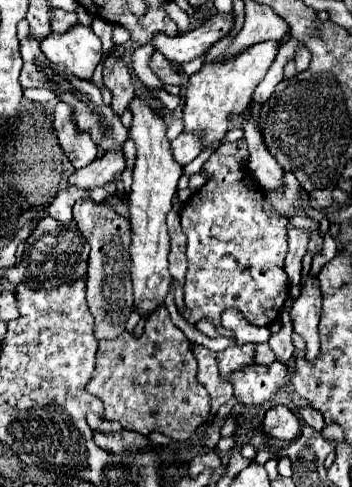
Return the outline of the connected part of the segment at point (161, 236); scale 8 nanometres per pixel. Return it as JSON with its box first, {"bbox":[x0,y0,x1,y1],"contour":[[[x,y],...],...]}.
{"bbox":[129,97,183,315],"contour":[[[133,97],[129,109],[133,113],[129,137],[135,141],[135,149],[137,149],[137,161],[133,167],[133,185],[129,195],[129,213],[131,213],[131,231],[133,231],[131,279],[135,293],[135,307],[141,315],[149,315],[157,305],[163,305],[163,299],[169,291],[169,281],[171,281],[171,275],[167,271],[169,235],[167,235],[165,215],[171,209],[171,199],[175,197],[177,181],[183,169],[173,159],[173,151],[165,135],[167,133],[165,119],[141,97]]]}

